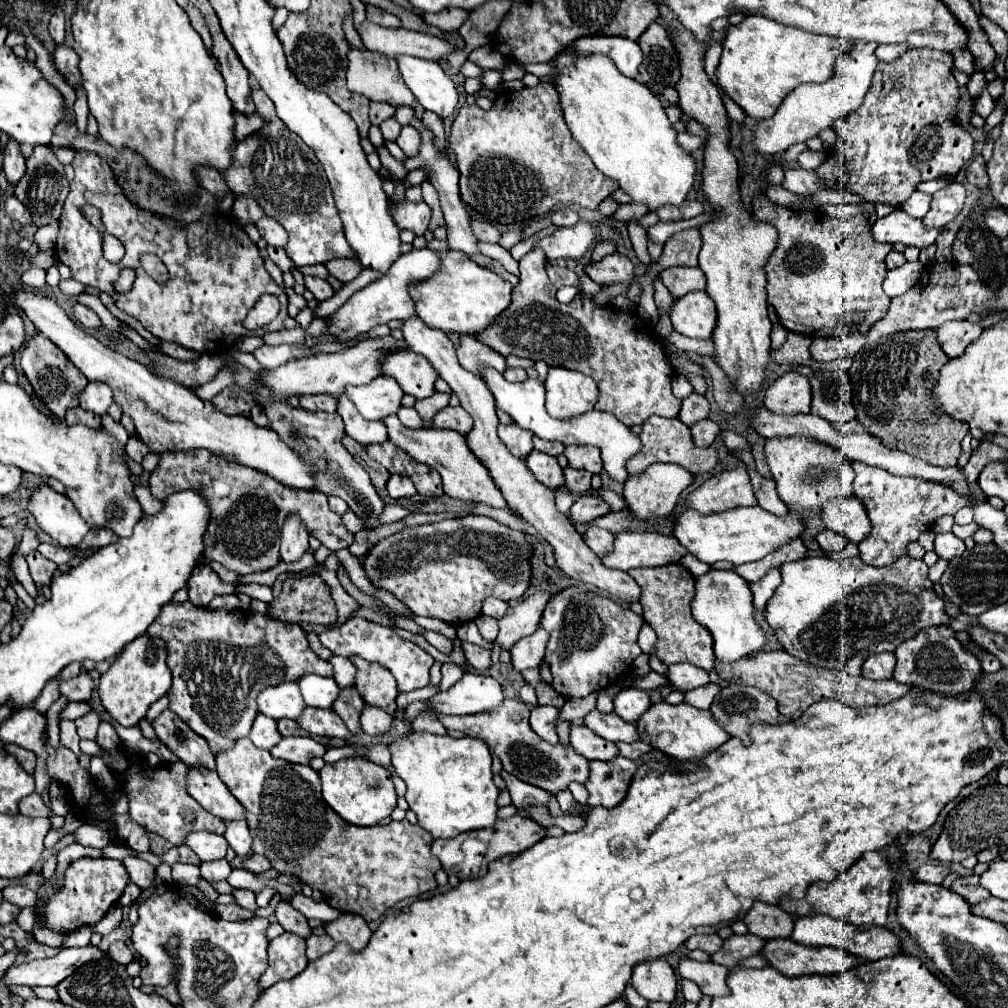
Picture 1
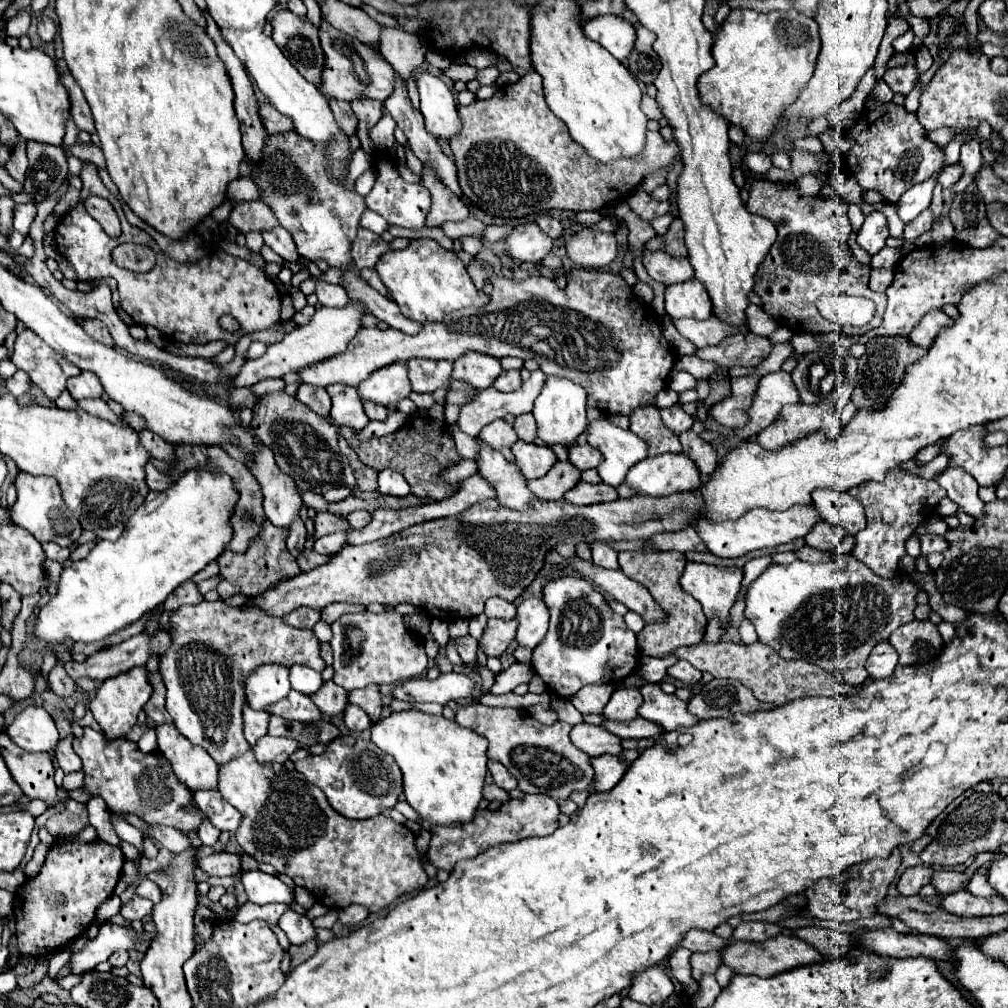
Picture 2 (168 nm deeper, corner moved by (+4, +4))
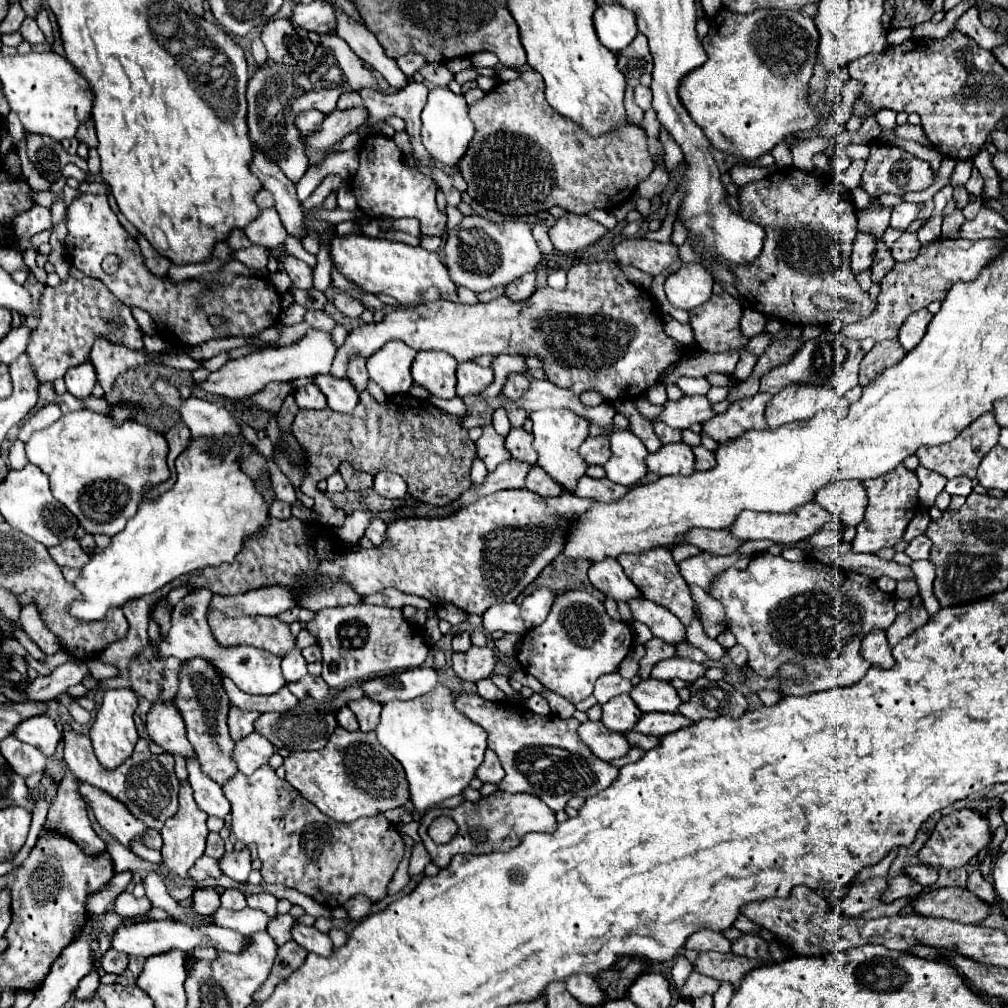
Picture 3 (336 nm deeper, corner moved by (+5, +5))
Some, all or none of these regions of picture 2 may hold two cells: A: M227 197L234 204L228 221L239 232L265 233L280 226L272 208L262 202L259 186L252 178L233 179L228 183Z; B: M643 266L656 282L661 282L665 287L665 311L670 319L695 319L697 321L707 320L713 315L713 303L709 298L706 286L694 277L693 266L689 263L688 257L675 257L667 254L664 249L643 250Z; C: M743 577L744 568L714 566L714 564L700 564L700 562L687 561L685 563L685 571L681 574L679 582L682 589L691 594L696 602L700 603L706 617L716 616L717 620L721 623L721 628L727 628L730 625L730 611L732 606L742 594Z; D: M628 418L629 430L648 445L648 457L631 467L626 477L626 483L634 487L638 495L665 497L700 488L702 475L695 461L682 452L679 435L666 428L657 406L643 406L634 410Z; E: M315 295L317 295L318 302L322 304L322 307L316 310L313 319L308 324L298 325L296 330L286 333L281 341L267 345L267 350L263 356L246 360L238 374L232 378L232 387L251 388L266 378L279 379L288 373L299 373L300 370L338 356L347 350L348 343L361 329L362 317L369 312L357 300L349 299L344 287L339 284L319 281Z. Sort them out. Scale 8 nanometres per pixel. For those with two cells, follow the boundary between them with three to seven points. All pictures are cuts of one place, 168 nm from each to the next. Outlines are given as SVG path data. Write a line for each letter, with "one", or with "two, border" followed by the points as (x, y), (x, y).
A: two, border (260, 199), (246, 201), (233, 203)
B: two, border (694, 277), (680, 281), (666, 287)
C: one
D: two, border (681, 452), (666, 451), (659, 455), (648, 457)
E: two, border (350, 299), (343, 307), (322, 306)

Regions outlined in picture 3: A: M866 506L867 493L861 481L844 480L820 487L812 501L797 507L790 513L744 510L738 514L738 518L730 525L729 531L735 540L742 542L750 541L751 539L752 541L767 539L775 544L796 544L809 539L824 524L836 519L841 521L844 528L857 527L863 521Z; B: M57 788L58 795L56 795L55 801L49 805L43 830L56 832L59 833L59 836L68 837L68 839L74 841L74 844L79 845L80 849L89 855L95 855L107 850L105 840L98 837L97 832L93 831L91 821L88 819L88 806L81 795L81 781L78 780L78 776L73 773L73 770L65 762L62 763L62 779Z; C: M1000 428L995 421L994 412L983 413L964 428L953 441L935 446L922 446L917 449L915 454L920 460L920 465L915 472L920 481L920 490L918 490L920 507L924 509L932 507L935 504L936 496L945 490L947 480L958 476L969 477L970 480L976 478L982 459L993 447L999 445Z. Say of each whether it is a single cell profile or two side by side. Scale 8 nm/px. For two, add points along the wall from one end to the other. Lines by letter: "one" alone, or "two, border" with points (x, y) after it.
A: two, border (813, 499), (824, 508), (835, 519)
B: one
C: two, border (920, 465), (939, 472), (947, 479)

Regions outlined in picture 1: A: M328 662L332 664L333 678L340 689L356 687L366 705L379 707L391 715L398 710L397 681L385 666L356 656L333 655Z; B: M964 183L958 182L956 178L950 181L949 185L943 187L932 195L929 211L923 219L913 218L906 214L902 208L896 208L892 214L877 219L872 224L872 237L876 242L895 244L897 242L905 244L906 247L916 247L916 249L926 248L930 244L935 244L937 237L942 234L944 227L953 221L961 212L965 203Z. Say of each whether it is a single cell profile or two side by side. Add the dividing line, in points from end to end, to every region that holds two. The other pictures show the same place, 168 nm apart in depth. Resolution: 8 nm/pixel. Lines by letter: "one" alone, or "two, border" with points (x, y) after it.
A: two, border (350, 658), (356, 669), (356, 686)
B: two, border (922, 219), (922, 222), (929, 228), (932, 226), (943, 227)

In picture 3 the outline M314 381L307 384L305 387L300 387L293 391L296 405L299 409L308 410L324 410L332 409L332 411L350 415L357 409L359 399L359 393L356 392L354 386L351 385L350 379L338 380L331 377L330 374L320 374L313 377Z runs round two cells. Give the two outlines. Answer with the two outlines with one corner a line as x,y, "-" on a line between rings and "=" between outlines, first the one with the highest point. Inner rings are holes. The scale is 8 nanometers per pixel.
320,374
313,379
314,385
317,385
326,397
327,408
346,415
352,414
357,409
359,393
351,385
350,379
338,380
330,374
=
314,382
307,384
305,387
300,387
293,391
296,405
299,409
308,409
308,410
324,410
327,409
327,400
318,389
317,385
314,385

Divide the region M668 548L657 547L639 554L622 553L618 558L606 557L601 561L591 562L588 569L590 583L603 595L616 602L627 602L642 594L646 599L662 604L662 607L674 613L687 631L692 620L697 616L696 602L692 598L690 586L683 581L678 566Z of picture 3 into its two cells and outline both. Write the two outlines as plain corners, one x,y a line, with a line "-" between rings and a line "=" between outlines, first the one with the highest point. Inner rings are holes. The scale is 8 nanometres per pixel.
657,547
639,554
622,553
617,561
632,583
637,585
642,596
658,603
658,605
662,604
662,607
674,613
687,631
692,620
697,616
696,602
692,598
690,586
686,584
686,581
683,581
678,566
672,557
668,548
=
606,557
601,561
591,562
587,574
596,589
616,602
627,602
641,595
641,591
628,578
617,558

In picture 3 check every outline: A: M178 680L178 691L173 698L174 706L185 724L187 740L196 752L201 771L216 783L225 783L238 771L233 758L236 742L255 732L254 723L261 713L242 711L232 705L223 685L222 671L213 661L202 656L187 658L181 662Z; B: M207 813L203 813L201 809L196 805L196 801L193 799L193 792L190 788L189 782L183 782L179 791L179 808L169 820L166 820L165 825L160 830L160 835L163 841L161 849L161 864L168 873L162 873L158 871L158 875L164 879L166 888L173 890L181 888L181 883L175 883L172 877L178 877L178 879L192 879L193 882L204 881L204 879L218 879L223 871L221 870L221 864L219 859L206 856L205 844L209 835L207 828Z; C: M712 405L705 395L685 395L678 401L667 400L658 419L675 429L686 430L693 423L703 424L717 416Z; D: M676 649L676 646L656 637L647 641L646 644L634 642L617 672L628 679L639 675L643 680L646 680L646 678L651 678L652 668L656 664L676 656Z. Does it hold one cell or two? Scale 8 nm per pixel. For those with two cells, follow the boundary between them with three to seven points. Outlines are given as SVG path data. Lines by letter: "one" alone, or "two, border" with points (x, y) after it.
A: two, border (232, 705), (228, 711), (227, 725), (229, 735), (235, 742)
B: two, border (204, 853), (188, 871), (191, 878)
C: one
D: two, border (645, 644), (644, 653), (638, 662), (637, 674)

